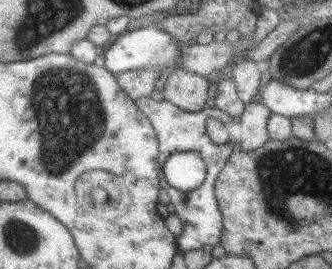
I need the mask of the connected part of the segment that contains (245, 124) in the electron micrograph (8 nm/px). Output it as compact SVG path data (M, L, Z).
M263 100L248 105L237 129L237 147L251 151L265 146L272 139L269 125L273 113Z

